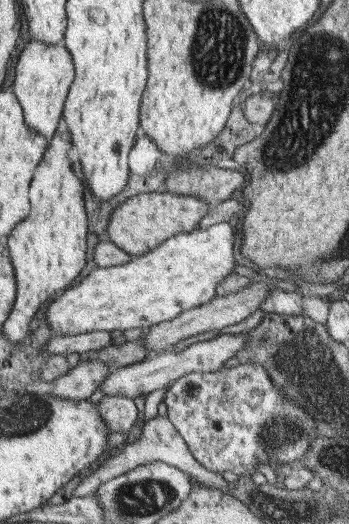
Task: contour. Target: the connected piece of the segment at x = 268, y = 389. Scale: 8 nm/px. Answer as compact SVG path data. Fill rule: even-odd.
M241 364L235 368L222 368L216 372L193 372L180 376L164 394L163 402L168 405L168 419L176 431L185 439L192 455L209 471L214 473L234 472L238 475L259 471L259 462L275 464L297 464L314 438L318 438L318 426L311 416L273 386L267 370L259 364Z

